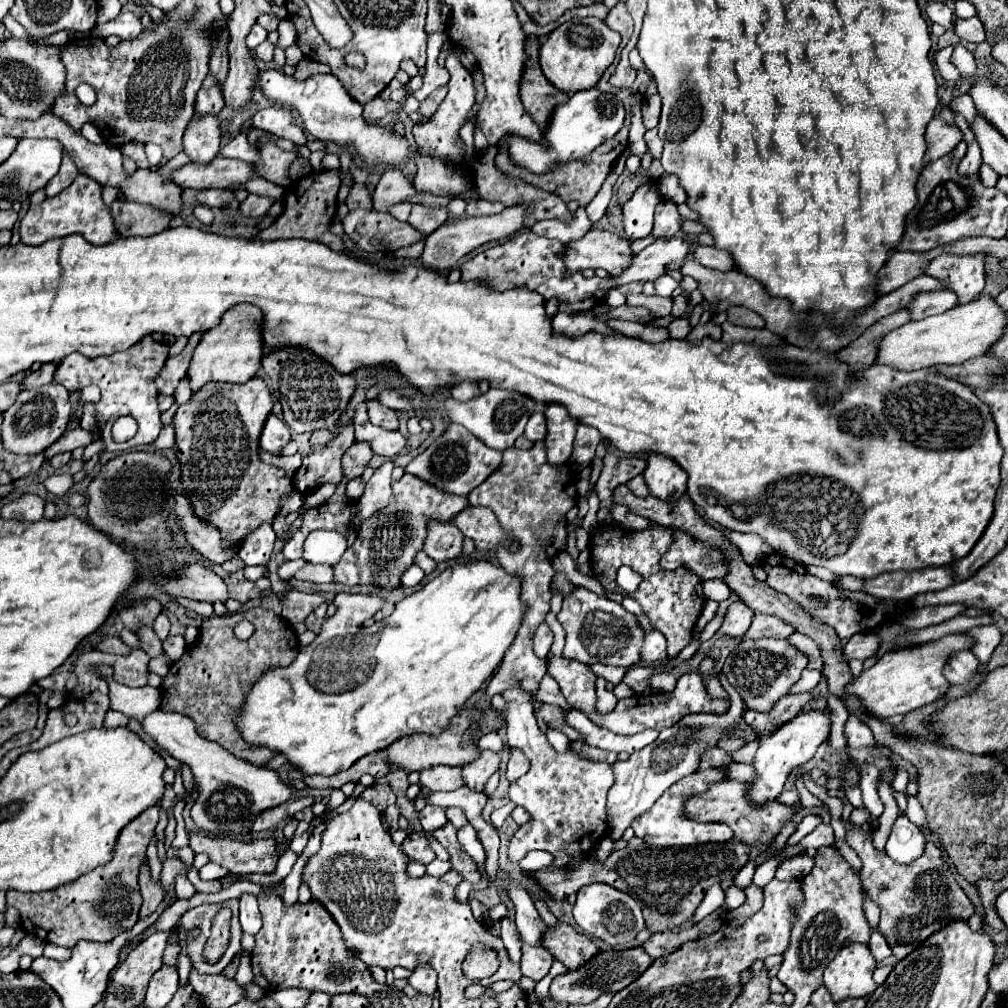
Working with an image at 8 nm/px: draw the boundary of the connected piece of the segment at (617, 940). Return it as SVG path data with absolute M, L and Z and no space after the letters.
M605 883L587 885L577 893L573 917L585 933L589 933L589 935L593 935L593 937L597 937L597 939L601 939L609 945L629 943L637 937L639 931L645 929L645 919L643 919L639 903L631 895L617 891L617 889L613 889L611 885L605 885Z

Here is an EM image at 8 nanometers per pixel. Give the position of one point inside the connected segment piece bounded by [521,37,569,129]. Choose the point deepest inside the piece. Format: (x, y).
(539, 97)

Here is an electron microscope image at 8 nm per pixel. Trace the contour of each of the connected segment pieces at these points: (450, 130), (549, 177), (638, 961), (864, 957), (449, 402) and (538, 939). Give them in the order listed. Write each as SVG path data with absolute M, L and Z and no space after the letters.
M453 51L447 53L445 67L451 73L451 81L447 85L449 87L449 93L447 93L445 101L439 105L437 113L429 119L429 123L413 125L413 137L415 137L415 143L423 151L431 149L443 161L461 161L461 153L459 153L459 147L457 147L457 137L459 137L459 129L465 123L465 117L467 117L469 109L475 105L475 87L473 87L473 79L471 79L469 71L461 65L459 57Z
M627 115L627 121L625 121L623 129L621 129L611 141L605 141L603 145L599 145L599 149L593 149L587 157L581 157L581 161L571 161L571 163L567 163L567 165L559 165L559 169L553 169L551 173L537 175L537 173L527 173L525 169L515 167L515 165L513 165L515 161L511 161L505 145L499 145L499 155L495 157L495 161L497 161L497 167L499 167L503 173L507 173L509 177L521 177L521 179L525 179L527 183L531 183L531 185L535 185L535 187L539 187L539 189L543 189L543 191L551 191L551 193L559 195L563 201L577 201L581 207L585 207L585 205L597 195L597 191L601 189L607 173L611 171L611 167L613 167L613 163L615 163L615 159L625 151L629 125L631 125L631 121L629 121L629 115Z
M635 947L635 949L627 949L627 951L601 951L589 963L585 963L581 969L555 977L551 983L551 989L549 989L551 999L555 1003L569 1003L569 1005L571 1003L591 1003L603 993L609 993L609 991L617 993L617 991L625 989L627 985L631 985L635 979L641 977L641 973L645 969L649 969L651 961L653 959L647 955L647 951L643 947Z
M853 943L843 947L823 975L825 987L833 1001L871 995L877 989L877 983L873 981L875 967L877 965L867 945Z
M489 389L487 393L467 401L467 403L459 403L449 397L449 399L445 399L445 407L449 411L451 421L463 425L469 433L473 433L477 439L481 439L485 445L489 445L491 449L497 449L497 451L505 451L509 447L513 447L515 439L523 435L527 419L537 409L533 399L529 399L521 393L515 393L515 391L505 391L505 389Z
M505 877L508 886L508 896L511 897L513 905L515 905L515 923L517 923L517 931L521 933L521 939L531 945L531 947L543 947L543 937L545 937L545 923L539 917L531 897L527 895L527 891L523 891L511 879Z

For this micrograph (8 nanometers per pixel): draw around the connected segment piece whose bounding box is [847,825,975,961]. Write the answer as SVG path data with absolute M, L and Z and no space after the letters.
M853 825L853 829L847 829L847 843L857 851L857 855L863 861L861 869L861 881L867 889L869 897L879 905L881 919L879 919L879 933L887 939L893 955L901 961L911 951L915 951L931 933L937 933L937 929L943 929L943 925L949 925L951 921L967 921L975 909L965 891L955 881L949 865L943 861L941 849L935 843L927 843L925 853L909 863L899 865L893 859L887 857L885 851L877 851L873 847L873 831L867 827Z

